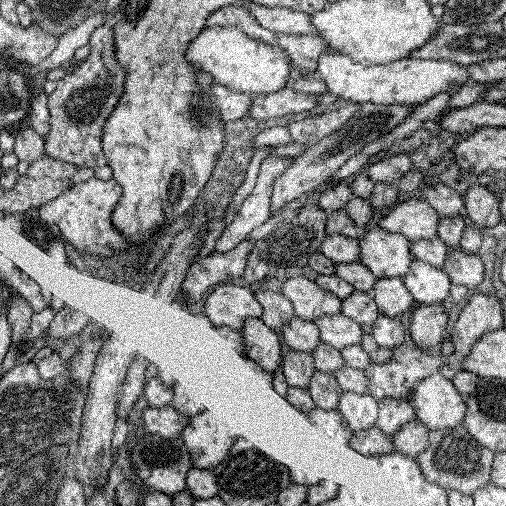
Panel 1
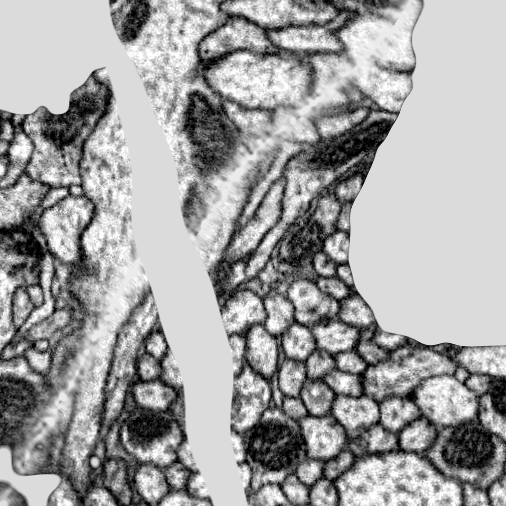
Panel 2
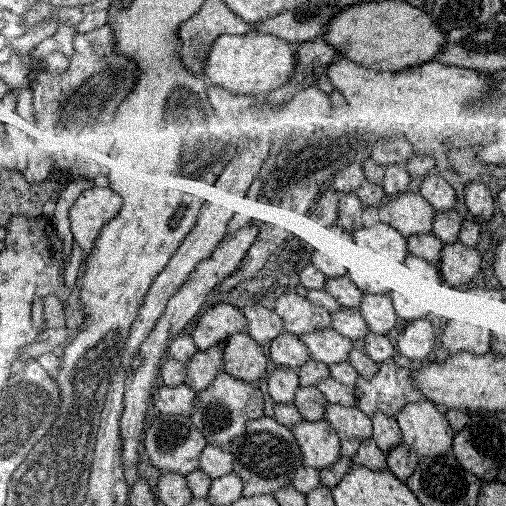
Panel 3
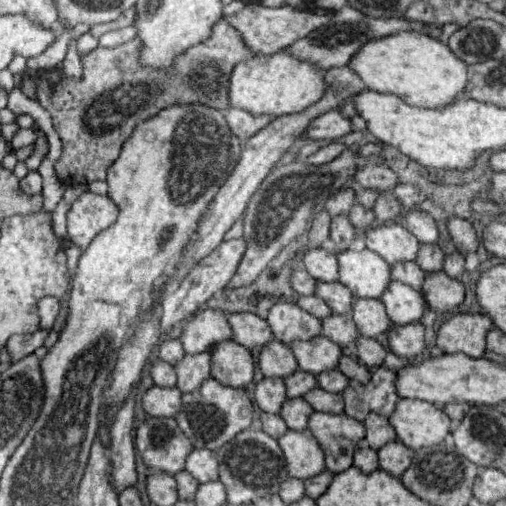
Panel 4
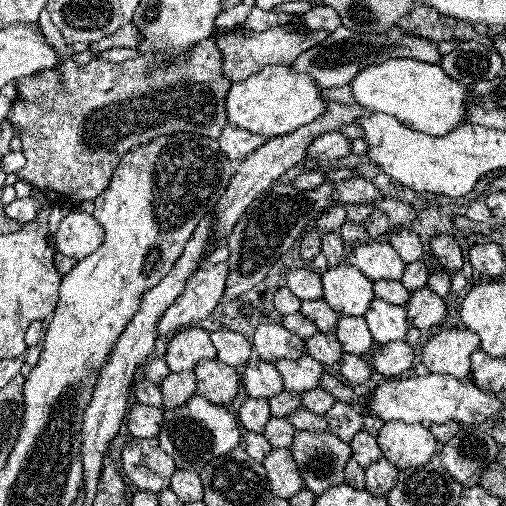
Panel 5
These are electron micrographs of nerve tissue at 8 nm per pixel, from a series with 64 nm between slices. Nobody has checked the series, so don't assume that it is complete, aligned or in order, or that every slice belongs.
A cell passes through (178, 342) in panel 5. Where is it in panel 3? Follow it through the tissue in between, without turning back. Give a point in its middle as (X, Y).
(214, 328)

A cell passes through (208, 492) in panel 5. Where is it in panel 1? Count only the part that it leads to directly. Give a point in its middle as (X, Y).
(251, 477)

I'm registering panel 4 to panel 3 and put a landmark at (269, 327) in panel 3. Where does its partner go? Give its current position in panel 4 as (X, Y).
(262, 337)

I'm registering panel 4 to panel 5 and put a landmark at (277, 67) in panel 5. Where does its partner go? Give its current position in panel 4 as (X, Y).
(287, 46)

